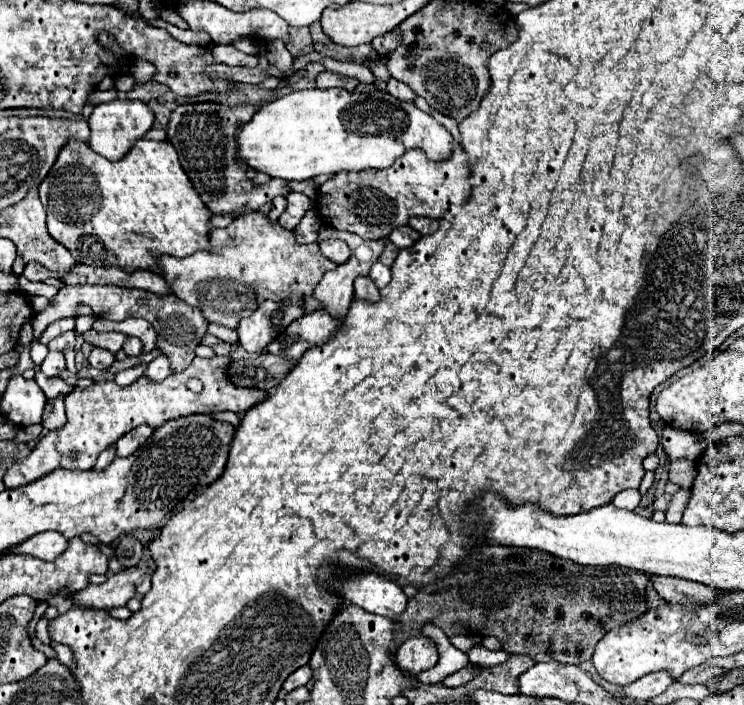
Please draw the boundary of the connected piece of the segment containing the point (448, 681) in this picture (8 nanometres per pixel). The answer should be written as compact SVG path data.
M469 663L468 667L463 668L462 670L454 673L453 675L445 678L442 683L446 687L455 688L461 685L468 683L468 681L472 680L475 675L478 673L479 668L471 663Z

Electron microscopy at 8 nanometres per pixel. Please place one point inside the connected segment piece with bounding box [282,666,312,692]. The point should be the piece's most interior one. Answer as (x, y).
(299, 678)

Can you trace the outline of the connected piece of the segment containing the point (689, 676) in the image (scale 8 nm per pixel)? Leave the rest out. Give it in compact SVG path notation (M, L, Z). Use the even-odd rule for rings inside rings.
M700 664L696 668L690 668L688 672L684 672L684 676L680 676L686 684L708 684L712 678L720 678L724 674L722 668L718 666L710 666L710 664Z

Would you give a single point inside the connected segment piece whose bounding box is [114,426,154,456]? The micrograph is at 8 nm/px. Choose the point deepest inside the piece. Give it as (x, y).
(129, 442)

